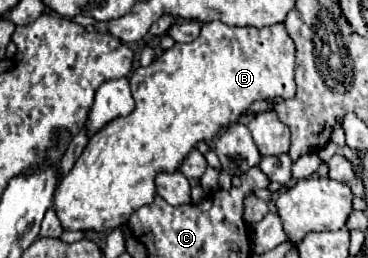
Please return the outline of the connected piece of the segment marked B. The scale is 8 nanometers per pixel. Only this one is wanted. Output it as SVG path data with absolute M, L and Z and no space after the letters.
M206 22L202 24L200 28L200 36L194 40L194 42L186 42L186 44L174 44L170 50L164 50L160 56L154 58L154 62L146 68L136 68L130 76L130 90L132 90L132 96L134 96L134 110L128 114L128 116L120 116L120 118L114 118L112 122L108 122L102 130L98 130L88 146L84 148L82 156L76 160L74 168L60 180L58 184L58 190L54 194L54 210L64 226L64 230L82 230L82 232L88 232L88 230L94 230L94 232L108 232L108 230L114 230L114 228L120 228L122 224L128 222L130 214L134 214L134 210L138 210L138 206L144 206L144 204L150 204L156 196L156 186L154 186L154 178L158 172L176 172L178 166L182 166L186 154L190 154L196 144L200 140L212 140L220 128L226 128L230 124L234 124L250 106L252 102L256 100L274 100L274 98L294 98L296 94L296 82L294 82L294 64L296 64L296 54L294 54L294 40L286 34L286 26L284 24L274 24L274 26L266 26L266 28L236 28L236 26L226 26L224 22Z

